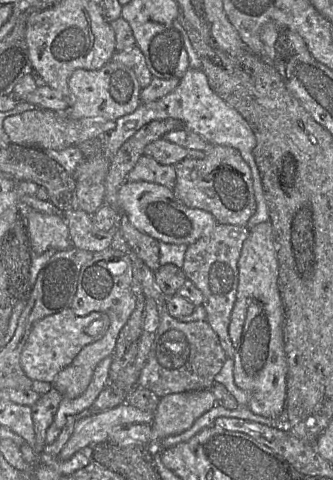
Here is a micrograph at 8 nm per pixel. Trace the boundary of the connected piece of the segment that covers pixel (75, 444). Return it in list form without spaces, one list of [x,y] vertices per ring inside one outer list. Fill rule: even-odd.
[[[128,403],[90,416],[78,422],[66,445],[58,454],[61,461],[69,460],[75,453],[109,439],[111,431],[125,424],[152,425],[154,413],[139,410]]]

